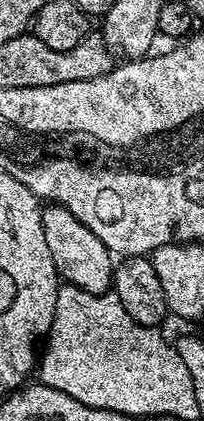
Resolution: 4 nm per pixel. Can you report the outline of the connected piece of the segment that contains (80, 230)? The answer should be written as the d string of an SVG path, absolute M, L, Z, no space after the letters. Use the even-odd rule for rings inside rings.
M58 205L43 207L43 228L49 253L53 253L53 265L64 284L98 295L106 295L112 290L113 255L101 241L101 237L93 233L93 229L81 225L81 221L77 221L77 217L69 213L69 209Z

